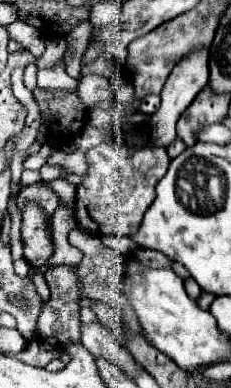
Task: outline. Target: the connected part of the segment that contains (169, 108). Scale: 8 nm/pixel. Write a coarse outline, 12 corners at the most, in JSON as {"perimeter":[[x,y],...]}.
{"perimeter":[[208,49],[172,69],[150,117],[150,145],[168,147],[176,121],[208,85]]}

